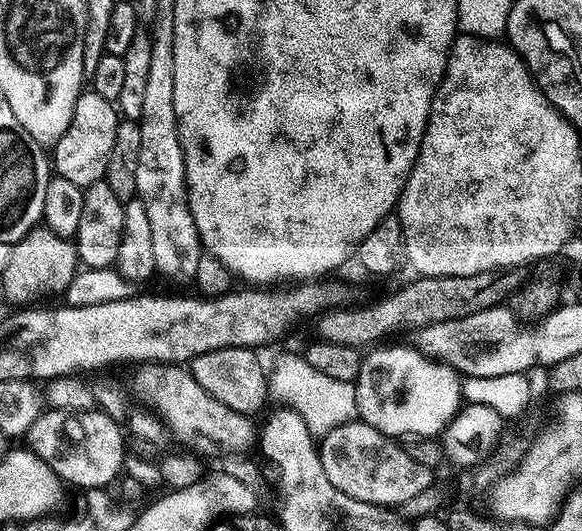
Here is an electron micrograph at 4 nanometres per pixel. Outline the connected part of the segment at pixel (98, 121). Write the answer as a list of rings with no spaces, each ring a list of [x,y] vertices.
[[[86,89],[76,100],[69,128],[53,147],[54,173],[82,188],[104,181],[107,177],[109,152],[113,152],[113,140],[117,137],[120,121],[121,115],[116,103],[105,100],[105,96],[93,89]]]

